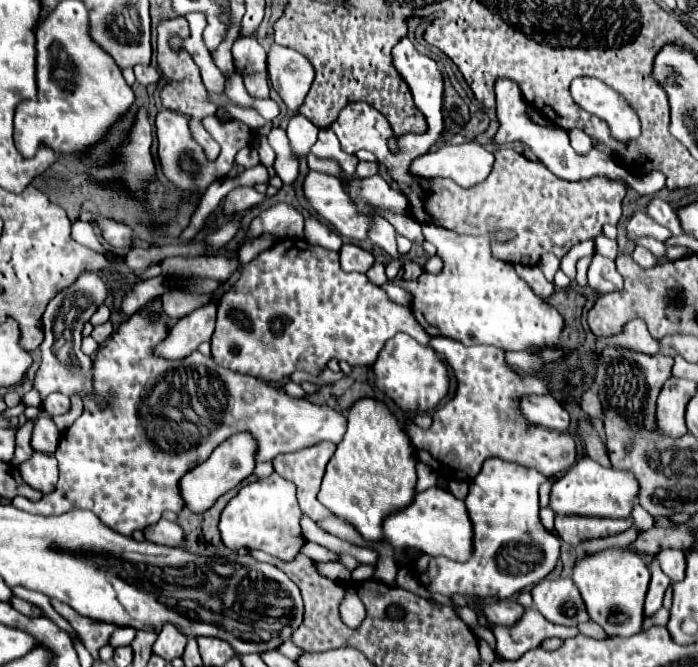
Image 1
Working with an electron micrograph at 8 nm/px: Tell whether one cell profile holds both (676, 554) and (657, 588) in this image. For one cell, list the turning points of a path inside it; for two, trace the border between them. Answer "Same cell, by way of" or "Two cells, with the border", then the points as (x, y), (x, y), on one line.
Two cells, with the border (655, 560), (659, 563), (659, 566), (662, 568), (662, 571), (671, 579), (672, 583)

